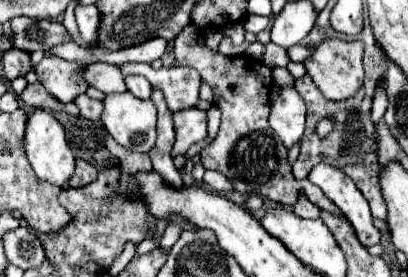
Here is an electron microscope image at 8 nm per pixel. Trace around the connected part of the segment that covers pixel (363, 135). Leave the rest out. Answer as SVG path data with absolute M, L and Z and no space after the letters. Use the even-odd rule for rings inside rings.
M368 17L364 19L362 31L353 37L353 39L362 41L364 47L366 47L366 53L364 53L366 79L364 79L364 85L362 85L360 93L356 93L354 99L348 99L348 101L330 101L330 99L326 99L318 91L316 83L308 75L302 77L302 79L296 79L296 91L304 99L308 113L306 113L306 131L304 131L302 145L300 145L300 155L298 155L298 161L294 163L292 169L294 169L294 177L296 179L304 179L308 175L308 171L316 163L320 163L320 161L330 163L330 165L334 165L338 169L344 169L344 173L356 183L356 187L362 191L362 195L370 203L372 215L376 219L386 219L386 203L384 203L384 199L380 195L380 187L376 183L376 171L374 171L374 169L378 169L378 161L376 161L374 123L370 121L370 107L372 107L372 97L374 97L374 85L382 77L382 73L386 71L386 59L382 57L382 49L374 41L374 35L372 35ZM312 113L316 115L316 121L322 119L322 117L326 117L326 115L334 115L336 117L336 127L334 127L334 131L324 141L320 141L316 137L316 133L314 133L314 121L310 121L310 115Z

